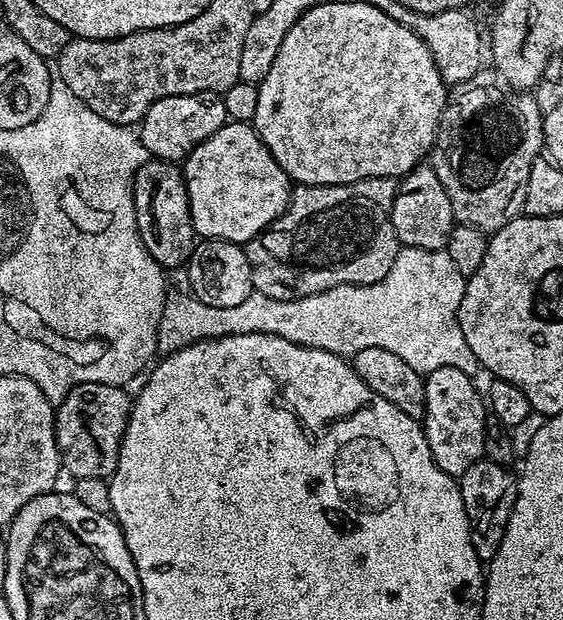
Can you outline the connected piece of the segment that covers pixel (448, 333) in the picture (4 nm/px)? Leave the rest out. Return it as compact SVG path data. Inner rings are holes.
M403 247L400 248L397 259L393 259L393 267L389 267L389 275L385 275L385 279L372 285L338 285L329 291L321 291L317 295L301 299L278 301L269 299L269 295L253 291L249 299L244 299L233 307L209 307L209 303L201 303L201 299L191 293L171 291L163 304L161 323L157 327L158 352L166 355L198 341L229 335L264 333L281 335L291 343L324 349L344 359L354 358L355 353L365 351L365 347L385 347L385 351L393 351L393 355L405 359L405 363L413 367L413 371L424 375L437 371L439 367L457 367L457 371L474 374L480 368L480 363L473 351L469 351L469 343L465 343L465 335L461 335L459 326L459 308L466 286L465 277L444 250Z

